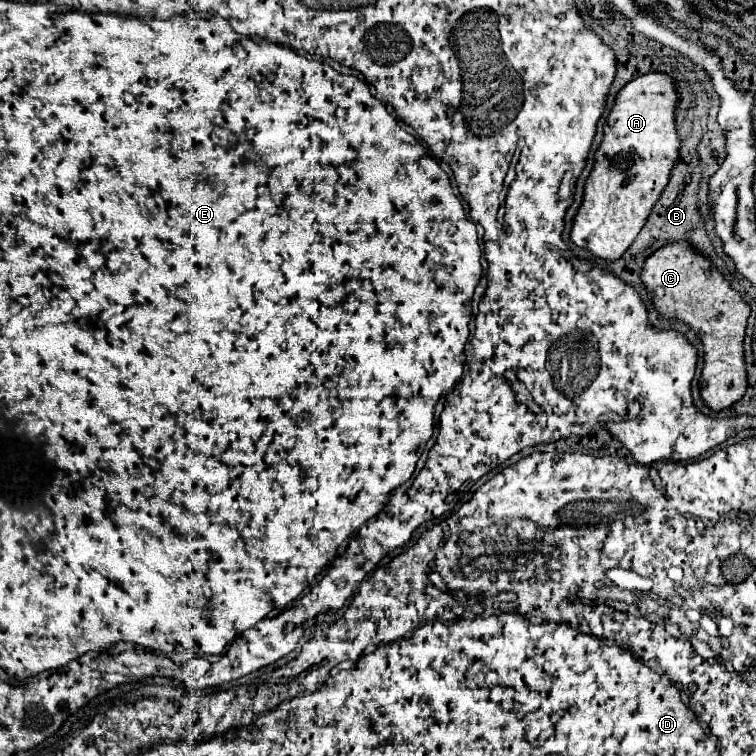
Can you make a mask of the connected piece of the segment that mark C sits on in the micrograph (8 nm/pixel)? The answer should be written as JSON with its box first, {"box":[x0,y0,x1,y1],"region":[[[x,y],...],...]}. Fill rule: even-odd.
{"box":[642,241,750,411],"region":[[[674,241],[654,251],[642,269],[642,281],[652,295],[656,309],[664,317],[678,317],[688,323],[704,343],[704,371],[700,377],[700,395],[704,403],[722,411],[744,397],[748,387],[744,361],[744,335],[750,317],[750,305],[730,287],[724,275],[686,241]]]}

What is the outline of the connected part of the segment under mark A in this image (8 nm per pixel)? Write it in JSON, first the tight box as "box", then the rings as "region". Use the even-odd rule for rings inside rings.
{"box":[572,73,680,261],"region":[[[646,73],[624,85],[604,125],[604,139],[596,151],[594,169],[586,181],[584,203],[574,217],[572,241],[596,257],[616,261],[640,233],[680,157],[676,111],[680,95],[666,73]]]}

